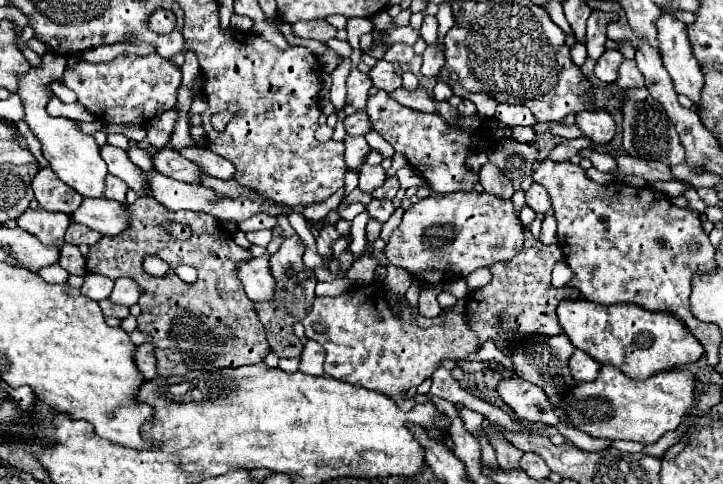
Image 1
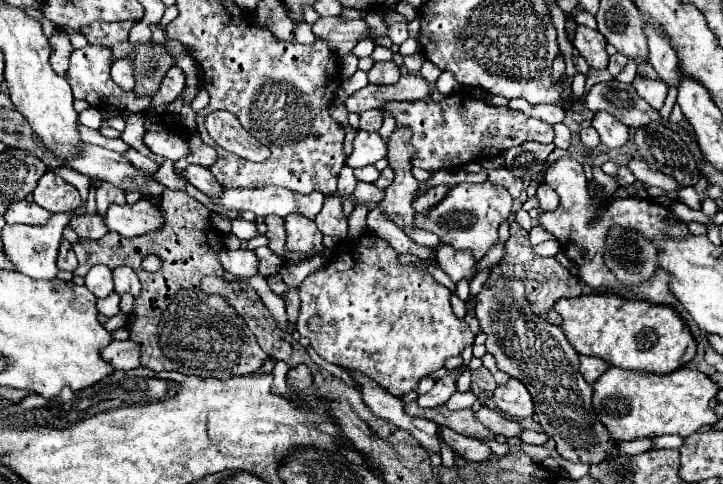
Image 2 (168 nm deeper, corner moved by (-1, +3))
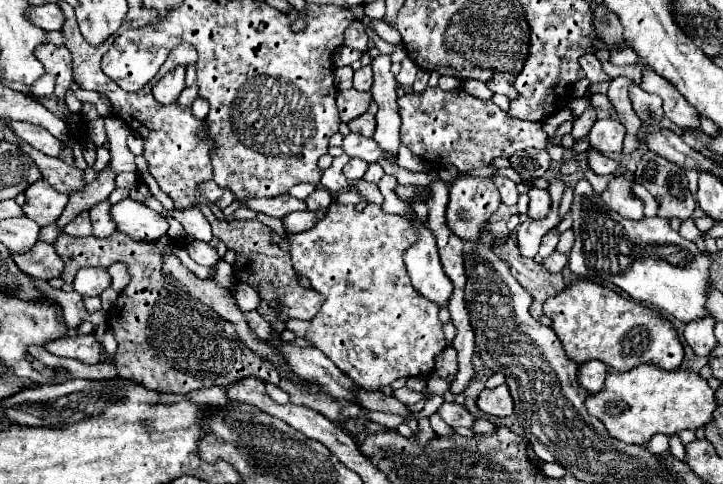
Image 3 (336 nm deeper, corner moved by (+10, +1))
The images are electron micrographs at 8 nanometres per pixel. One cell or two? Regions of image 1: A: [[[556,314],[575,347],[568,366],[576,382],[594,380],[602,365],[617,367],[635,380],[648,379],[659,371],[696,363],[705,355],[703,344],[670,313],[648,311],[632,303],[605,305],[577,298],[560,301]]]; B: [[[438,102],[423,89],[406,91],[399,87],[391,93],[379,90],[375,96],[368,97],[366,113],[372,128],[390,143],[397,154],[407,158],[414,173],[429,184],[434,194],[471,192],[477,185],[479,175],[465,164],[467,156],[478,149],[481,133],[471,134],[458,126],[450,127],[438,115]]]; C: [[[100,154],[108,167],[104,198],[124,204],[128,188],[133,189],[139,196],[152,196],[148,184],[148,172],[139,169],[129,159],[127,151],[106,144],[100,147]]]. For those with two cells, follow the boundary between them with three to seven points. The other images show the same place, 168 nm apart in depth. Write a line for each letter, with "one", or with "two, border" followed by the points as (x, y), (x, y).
A: two, border (575, 348), (586, 352), (602, 364)
B: two, border (390, 93), (404, 106), (423, 112), (437, 113)
C: two, border (107, 172), (118, 176), (128, 187)

